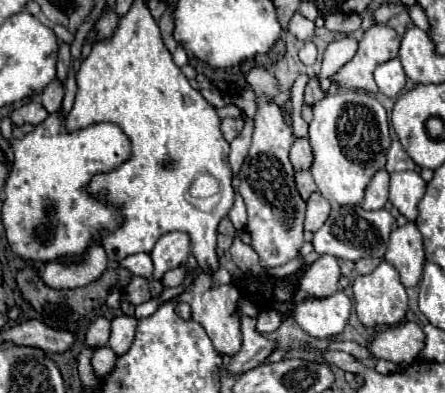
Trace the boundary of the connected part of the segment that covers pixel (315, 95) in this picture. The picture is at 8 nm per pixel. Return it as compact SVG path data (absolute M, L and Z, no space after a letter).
M310 79L310 83L306 85L306 93L304 93L304 103L314 107L314 103L318 103L318 99L324 99L324 91L320 89L318 79Z

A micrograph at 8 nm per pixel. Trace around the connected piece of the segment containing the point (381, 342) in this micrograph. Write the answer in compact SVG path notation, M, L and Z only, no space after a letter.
M400 323L374 337L370 349L378 359L394 363L414 363L424 347L424 331L418 323Z

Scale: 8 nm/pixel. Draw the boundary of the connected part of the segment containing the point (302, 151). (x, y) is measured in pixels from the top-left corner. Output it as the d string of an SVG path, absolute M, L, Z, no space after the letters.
M296 139L290 149L290 161L292 161L294 169L296 171L310 169L312 159L314 159L314 155L312 155L312 147L310 147L308 139Z

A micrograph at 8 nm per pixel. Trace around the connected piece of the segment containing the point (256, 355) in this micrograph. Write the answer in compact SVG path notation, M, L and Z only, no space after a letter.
M250 317L242 319L242 337L244 337L244 343L242 343L240 353L226 367L228 375L242 375L262 365L268 359L268 355L276 349L276 341L260 335L256 331L256 321Z

